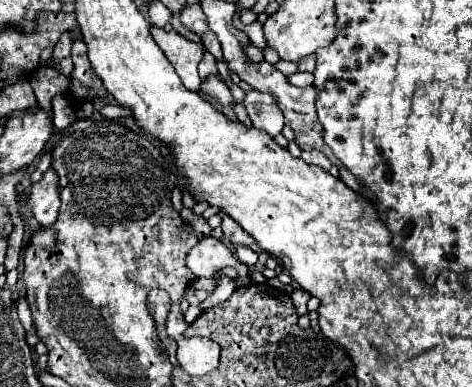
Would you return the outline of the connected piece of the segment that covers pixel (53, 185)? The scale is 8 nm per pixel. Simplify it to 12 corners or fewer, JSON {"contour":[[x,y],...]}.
{"contour":[[52,167],[32,185],[26,203],[41,227],[52,227],[60,207]]}

